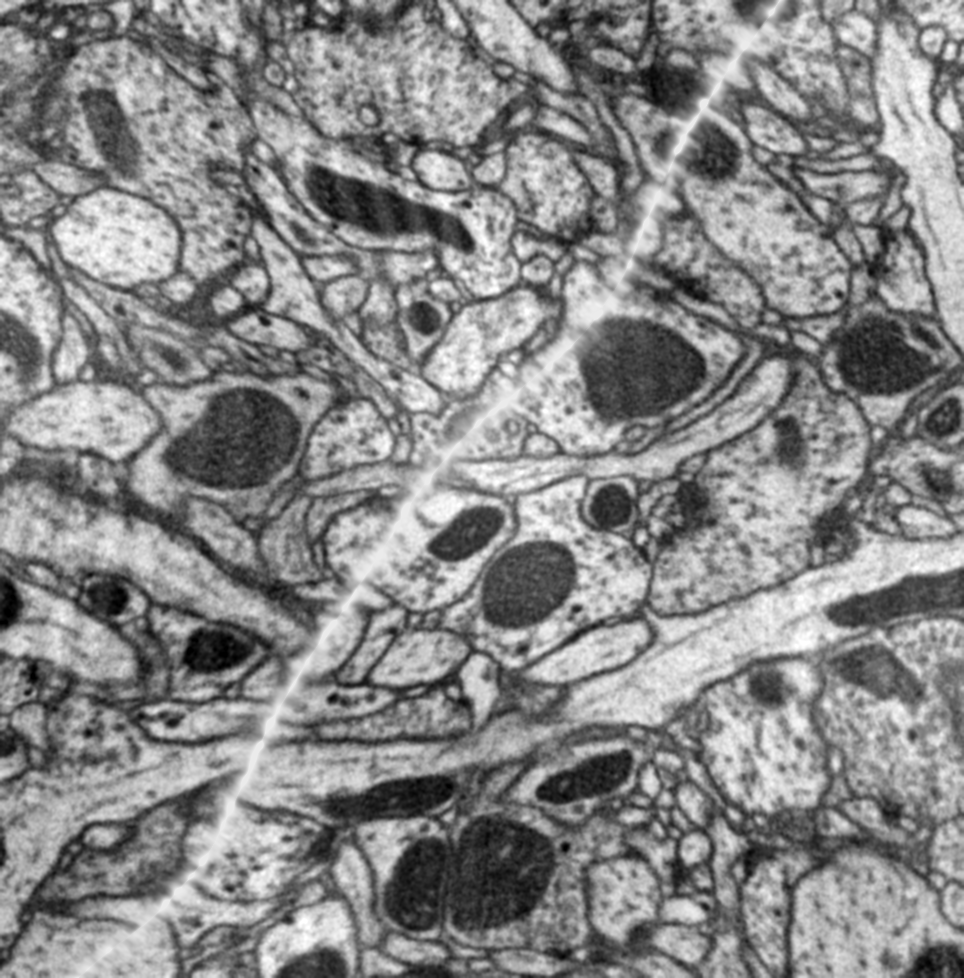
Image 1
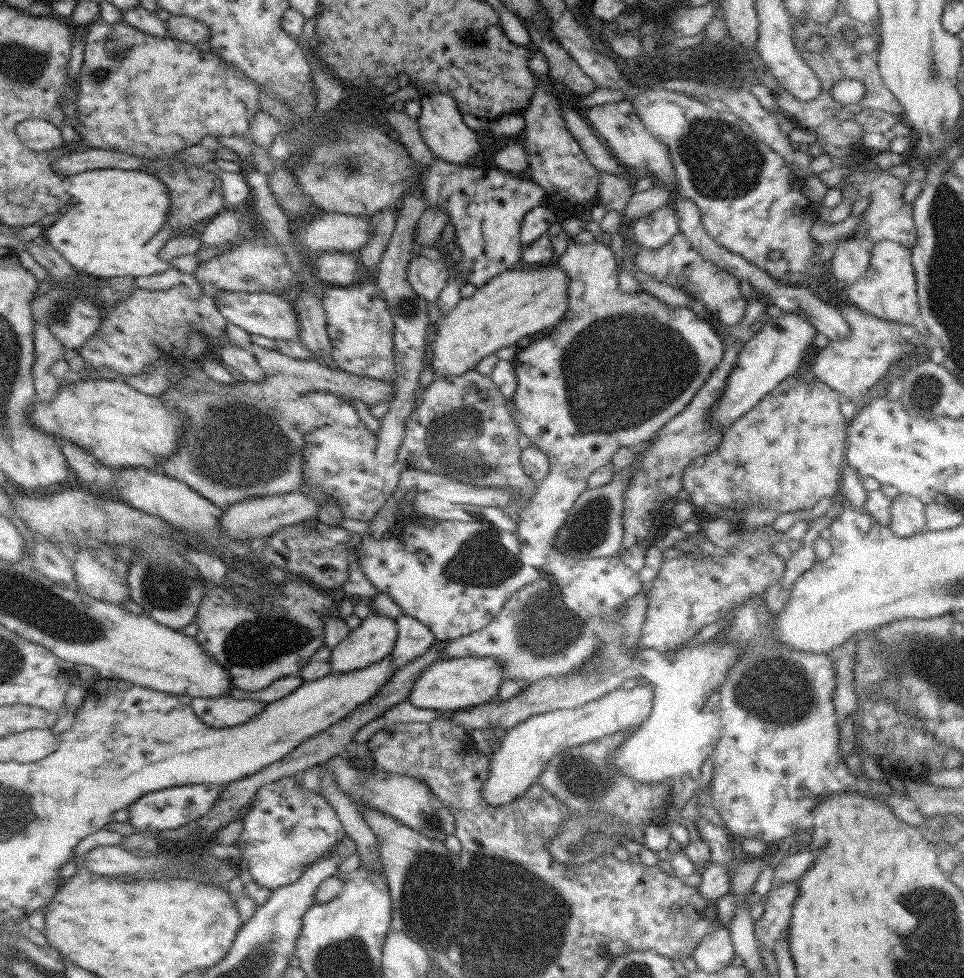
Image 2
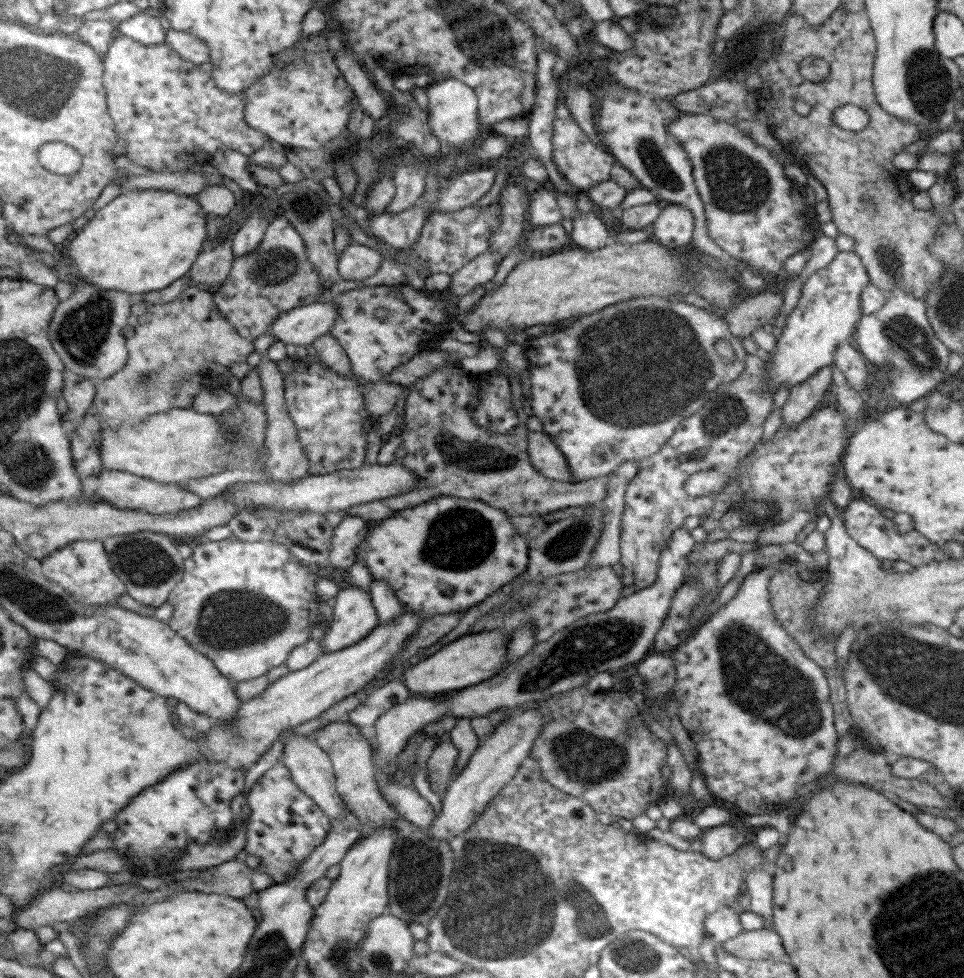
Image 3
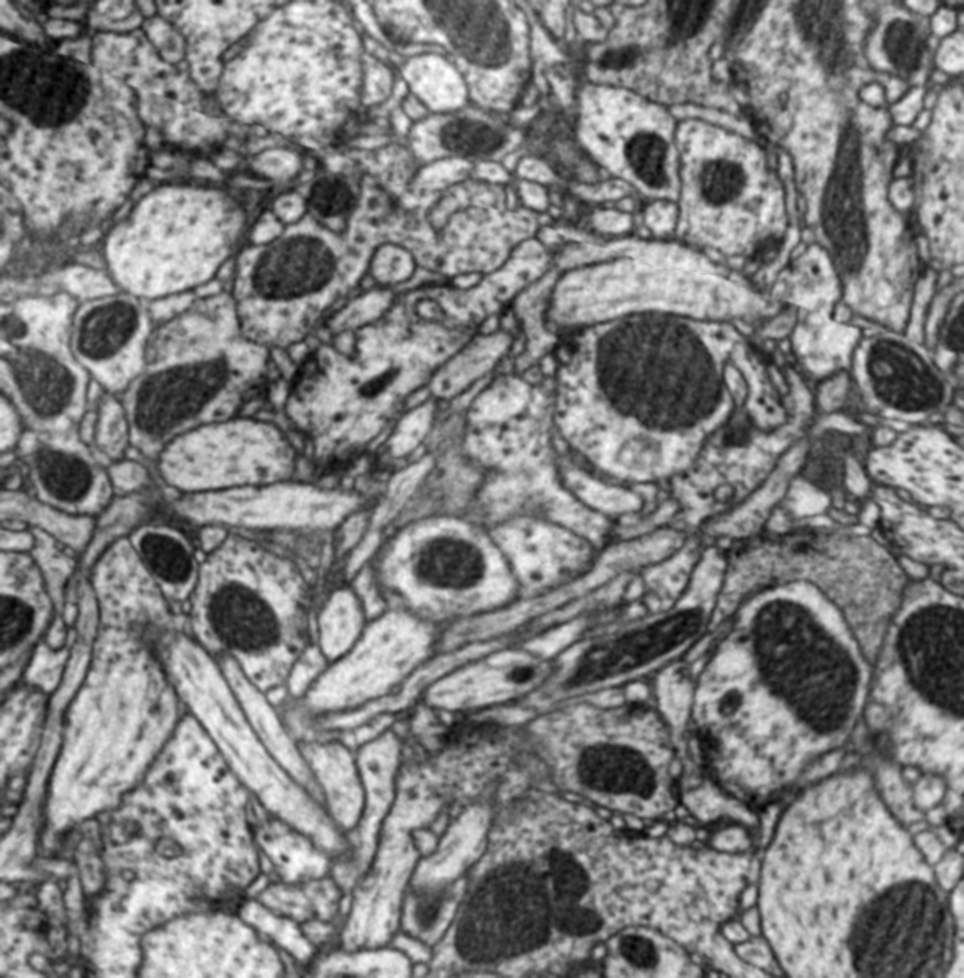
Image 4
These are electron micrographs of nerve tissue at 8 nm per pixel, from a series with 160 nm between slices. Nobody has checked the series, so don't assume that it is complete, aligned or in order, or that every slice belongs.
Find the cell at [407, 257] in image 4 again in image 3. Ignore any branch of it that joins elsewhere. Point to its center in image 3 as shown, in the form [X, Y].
[359, 262]

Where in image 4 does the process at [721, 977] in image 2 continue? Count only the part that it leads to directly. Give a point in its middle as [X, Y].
[758, 953]

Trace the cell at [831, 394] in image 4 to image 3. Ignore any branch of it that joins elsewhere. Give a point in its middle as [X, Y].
[803, 401]

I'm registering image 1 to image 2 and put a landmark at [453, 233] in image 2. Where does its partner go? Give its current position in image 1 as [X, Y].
[455, 251]

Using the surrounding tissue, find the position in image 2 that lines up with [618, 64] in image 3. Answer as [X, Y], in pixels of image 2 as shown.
[605, 57]

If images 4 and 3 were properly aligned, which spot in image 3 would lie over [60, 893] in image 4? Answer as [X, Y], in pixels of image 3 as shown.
[55, 899]

